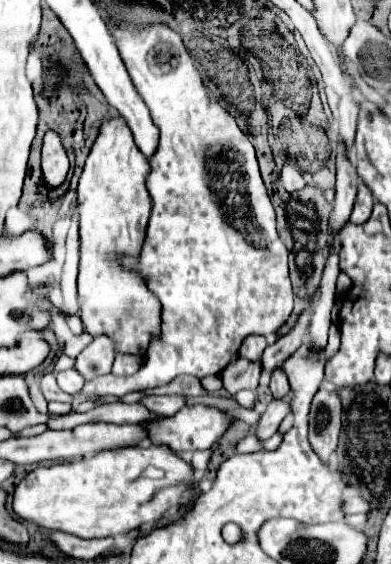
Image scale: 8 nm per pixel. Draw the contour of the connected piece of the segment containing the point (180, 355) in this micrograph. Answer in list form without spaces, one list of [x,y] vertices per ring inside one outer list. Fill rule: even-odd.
[[[112,25],[112,35],[136,91],[150,109],[154,125],[160,129],[158,147],[148,159],[150,173],[146,177],[146,189],[152,197],[152,217],[148,221],[146,241],[140,259],[132,263],[126,259],[126,265],[138,267],[142,277],[146,277],[150,291],[156,293],[162,303],[162,341],[150,345],[150,353],[146,353],[144,367],[138,373],[132,377],[106,375],[92,379],[74,397],[72,407],[84,403],[90,395],[122,397],[130,391],[160,387],[178,375],[218,375],[240,355],[240,345],[246,337],[268,337],[270,333],[278,333],[290,319],[294,307],[288,277],[288,251],[278,237],[274,207],[262,183],[256,152],[248,136],[240,131],[230,111],[212,97],[178,33],[164,25],[140,31]],[[218,157],[232,163],[214,163],[214,175],[214,167],[208,165],[208,161]]]

